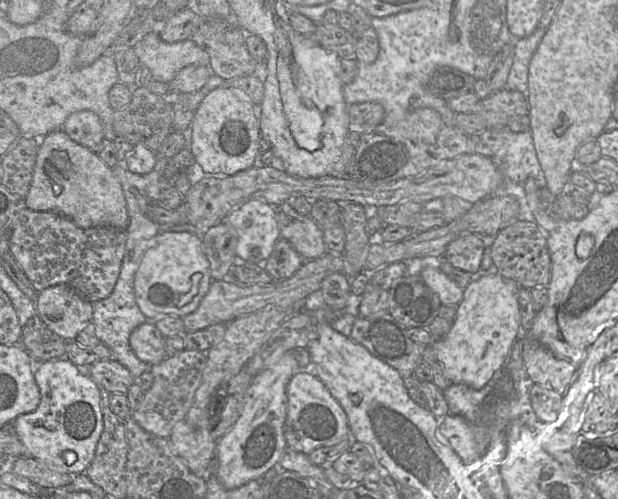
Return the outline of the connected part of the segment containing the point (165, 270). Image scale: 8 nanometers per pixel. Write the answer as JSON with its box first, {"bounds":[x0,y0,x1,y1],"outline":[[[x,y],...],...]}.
{"bounds":[134,231,212,320],"outline":[[[163,231],[149,242],[134,277],[135,300],[147,320],[168,315],[184,317],[198,308],[212,282],[203,237],[187,231]]]}

